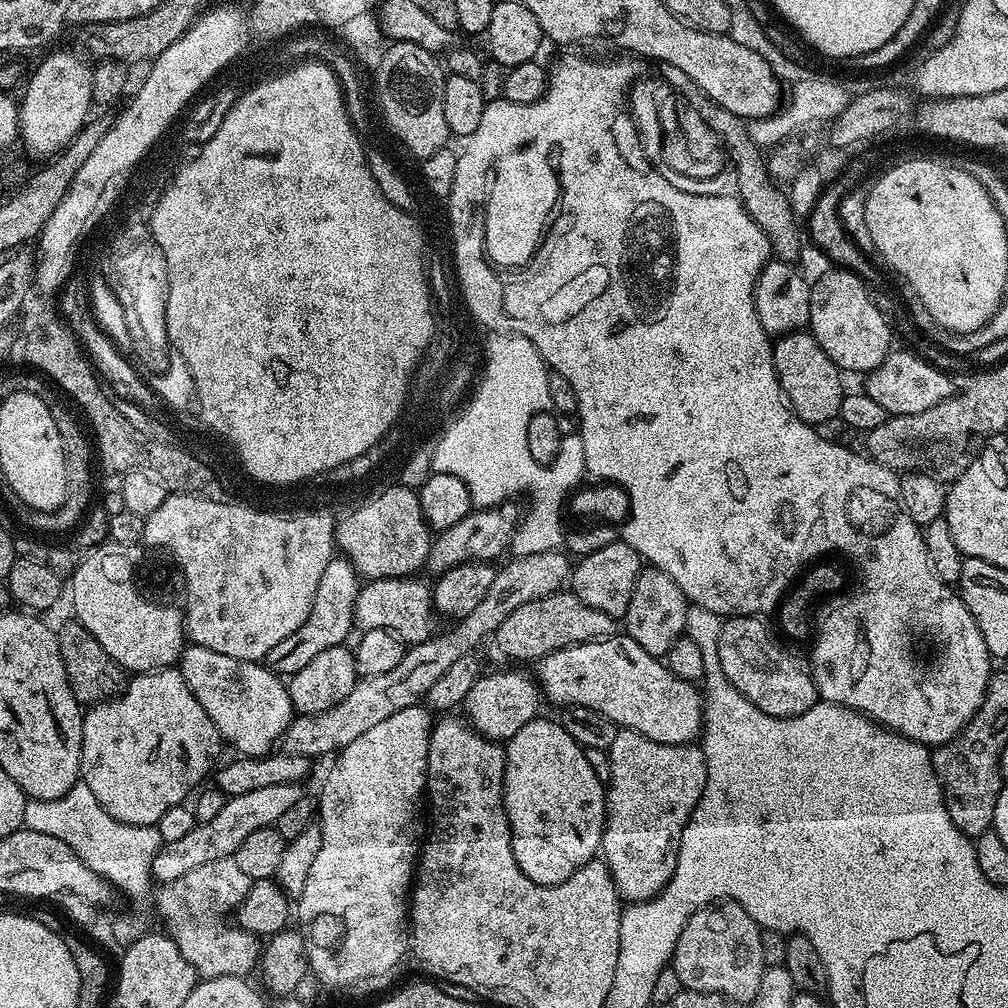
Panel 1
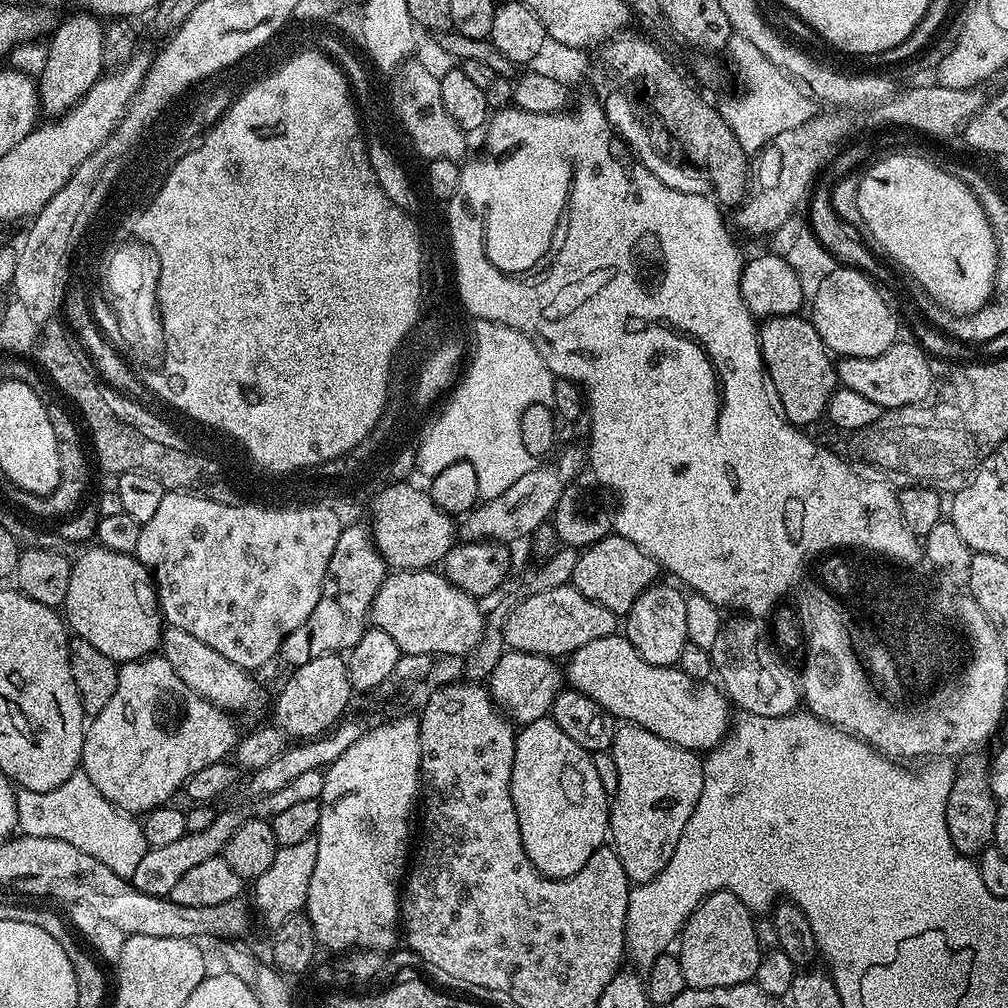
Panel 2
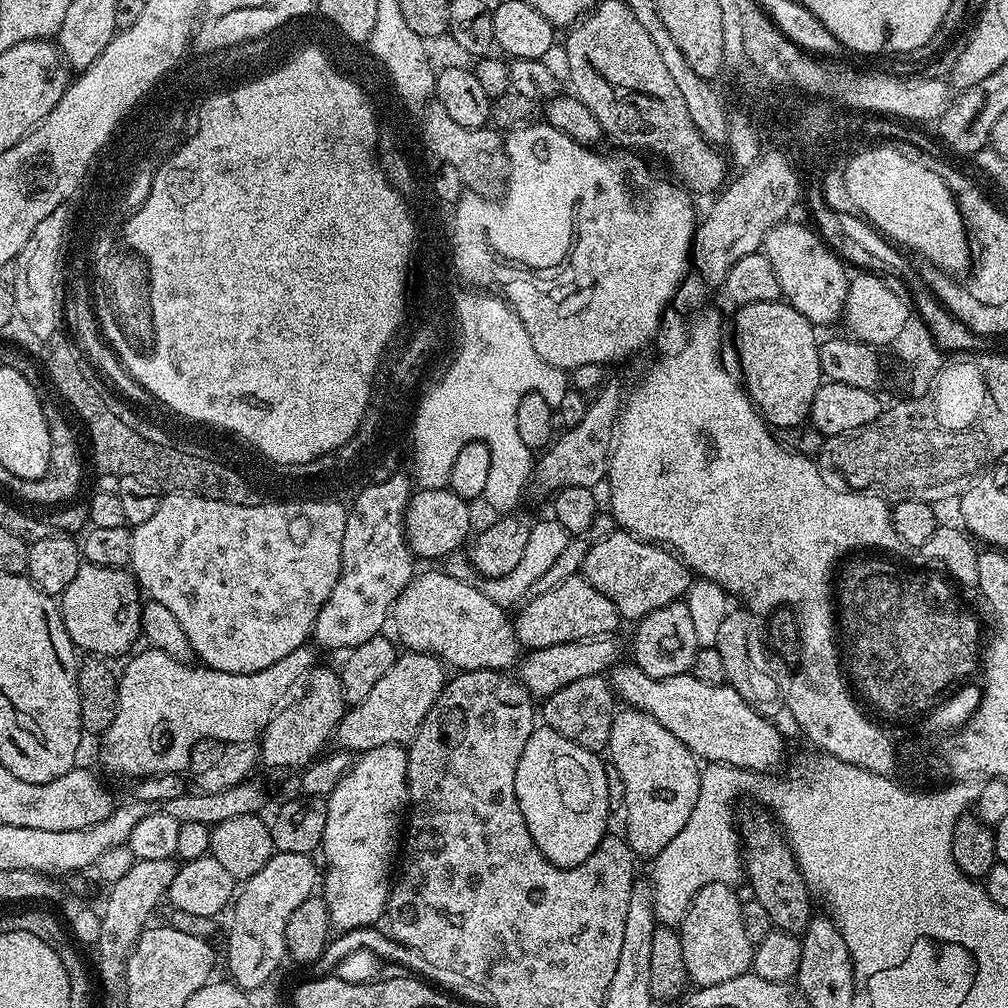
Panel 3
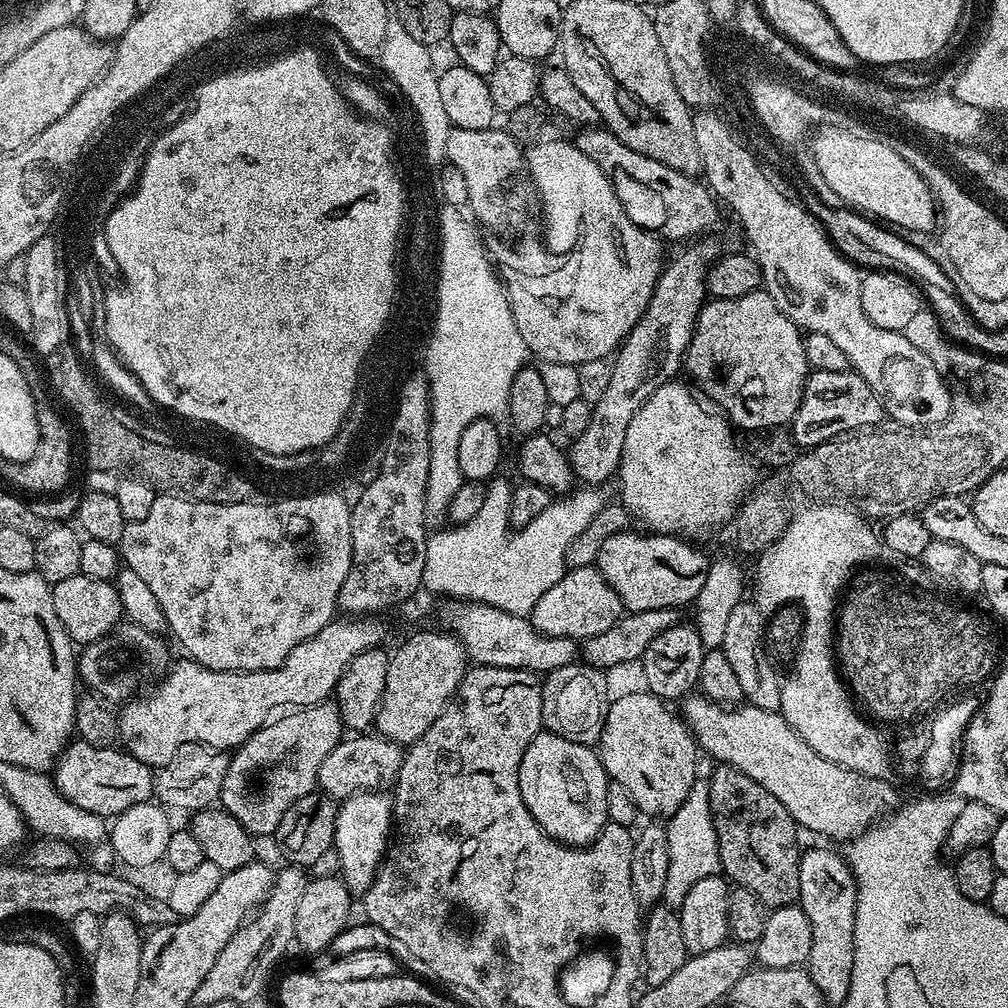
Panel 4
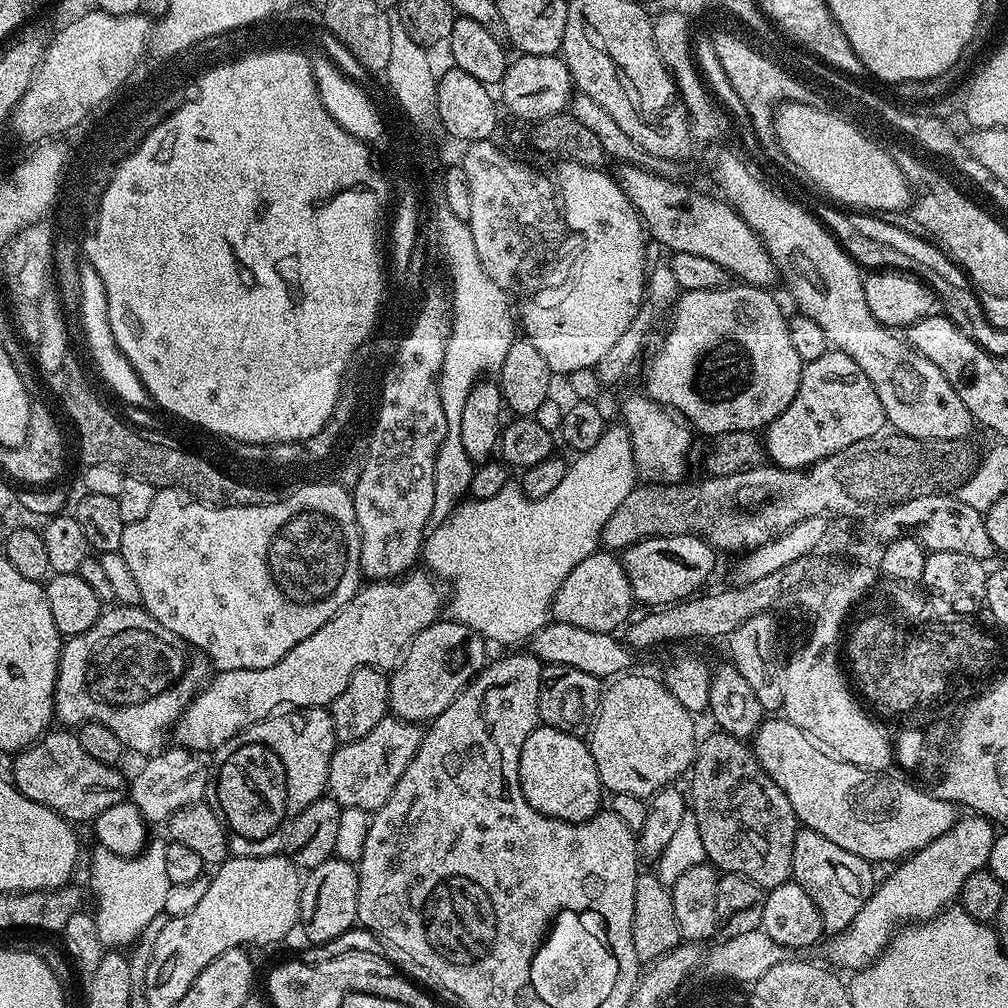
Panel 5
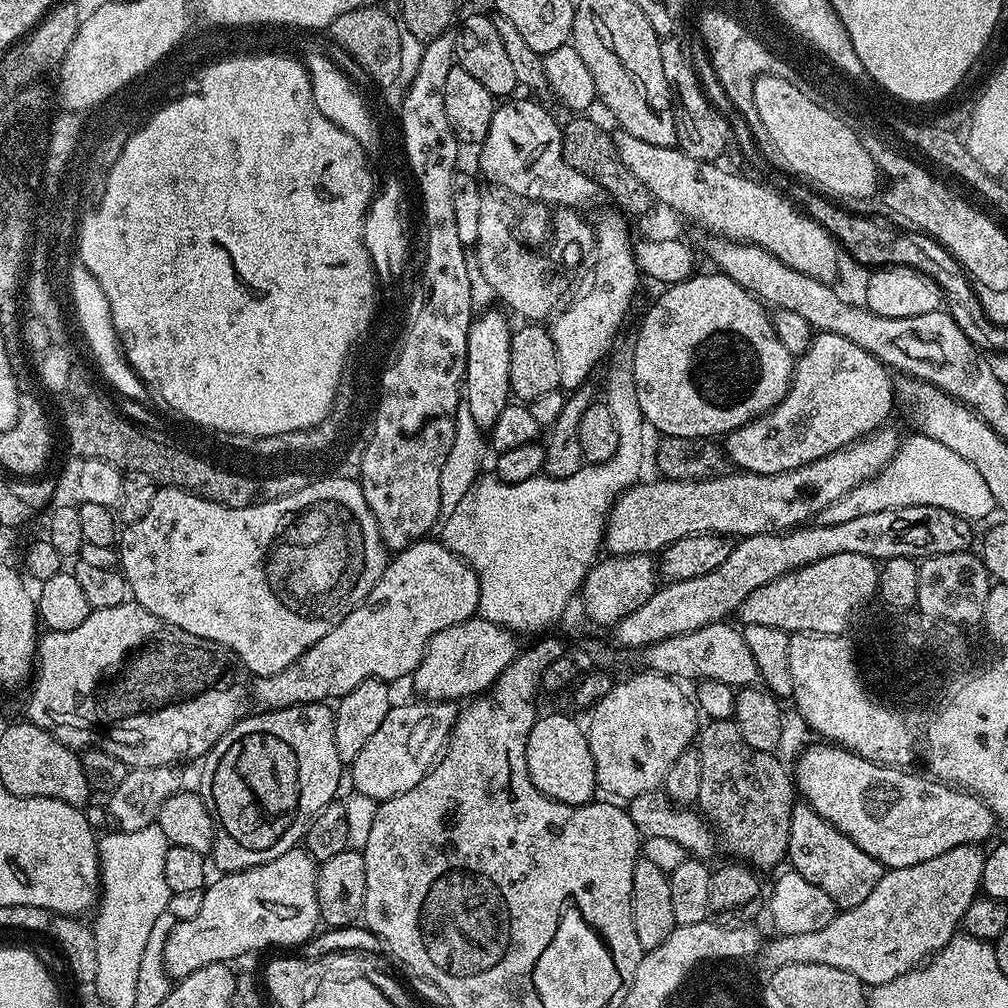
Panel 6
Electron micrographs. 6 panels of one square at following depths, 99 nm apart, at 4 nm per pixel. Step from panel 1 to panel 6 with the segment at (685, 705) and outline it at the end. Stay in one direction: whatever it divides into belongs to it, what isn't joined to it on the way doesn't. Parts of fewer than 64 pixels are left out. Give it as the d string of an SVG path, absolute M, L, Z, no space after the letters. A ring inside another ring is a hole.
M831 742L819 743L810 745L801 754L800 761L796 764L796 772L794 768L794 783L803 803L822 814L826 822L842 830L846 838L853 840L860 850L866 850L866 854L884 865L885 869L918 866L918 862L938 858L938 854L946 854L946 850L954 850L956 846L983 845L983 840L990 839L992 831L998 828L996 815L988 803L971 792L965 792L927 775L915 776L908 772L912 770L875 764L859 753Z

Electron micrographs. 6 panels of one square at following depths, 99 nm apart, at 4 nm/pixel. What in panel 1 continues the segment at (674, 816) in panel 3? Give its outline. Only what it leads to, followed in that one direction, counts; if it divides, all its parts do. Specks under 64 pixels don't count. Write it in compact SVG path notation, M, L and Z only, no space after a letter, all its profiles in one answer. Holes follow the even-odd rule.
M631 730L617 731L607 753L612 773L606 782L602 859L608 865L616 888L625 901L653 900L668 885L672 876L676 865L674 853L680 844L680 835L706 786L708 761L704 758L703 747L695 743L663 744Z

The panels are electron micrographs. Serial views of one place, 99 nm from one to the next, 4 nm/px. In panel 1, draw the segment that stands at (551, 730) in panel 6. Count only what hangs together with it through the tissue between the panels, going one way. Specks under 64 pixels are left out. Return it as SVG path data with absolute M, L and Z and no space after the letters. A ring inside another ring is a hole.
M537 718L526 722L504 748L504 809L512 831L514 858L534 882L542 886L554 886L569 880L583 864L601 851L604 842L604 818L606 815L606 788L594 774L590 762L586 762L584 749L555 719Z

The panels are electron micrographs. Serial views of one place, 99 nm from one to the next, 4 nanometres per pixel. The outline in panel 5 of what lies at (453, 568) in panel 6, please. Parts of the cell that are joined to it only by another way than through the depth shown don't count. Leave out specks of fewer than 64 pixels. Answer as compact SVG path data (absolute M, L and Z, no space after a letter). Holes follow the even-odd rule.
M413 570L395 580L368 582L359 592L350 598L350 602L326 626L314 630L310 638L302 638L286 658L274 662L274 666L266 666L258 670L230 670L215 675L202 691L188 703L184 711L182 725L188 731L188 740L193 749L216 748L227 740L245 730L264 723L269 716L284 709L320 710L320 707L330 706L346 690L350 678L360 668L379 668L395 670L404 658L404 653L414 642L414 638L426 626L435 624L442 616L442 600L440 604L441 585L427 571Z

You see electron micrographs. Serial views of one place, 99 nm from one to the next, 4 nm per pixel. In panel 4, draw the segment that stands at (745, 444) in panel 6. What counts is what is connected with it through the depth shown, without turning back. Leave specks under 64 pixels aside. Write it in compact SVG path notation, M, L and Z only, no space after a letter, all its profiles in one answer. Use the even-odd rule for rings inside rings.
M818 372L808 377L802 402L790 422L790 431L801 449L807 450L838 434L850 430L872 428L885 419L884 403L870 390L868 383L856 372Z

